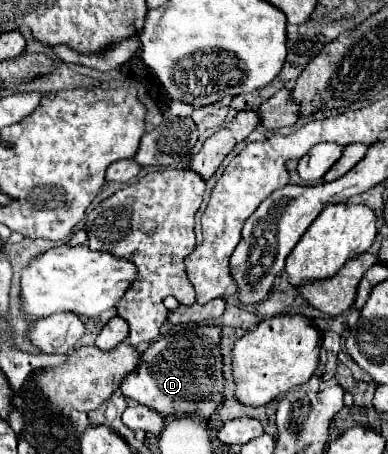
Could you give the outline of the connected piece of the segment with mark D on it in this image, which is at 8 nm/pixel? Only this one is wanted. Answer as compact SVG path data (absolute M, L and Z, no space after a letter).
M200 326L152 342L140 356L136 370L120 382L120 390L126 398L132 398L156 412L168 414L186 414L198 412L212 416L222 402L224 378L222 378L222 356L220 356L220 328L218 326Z

